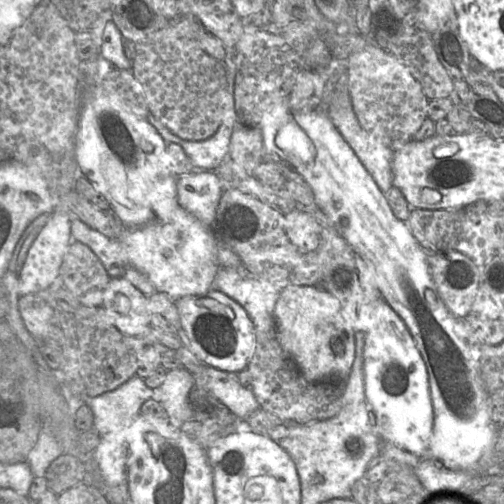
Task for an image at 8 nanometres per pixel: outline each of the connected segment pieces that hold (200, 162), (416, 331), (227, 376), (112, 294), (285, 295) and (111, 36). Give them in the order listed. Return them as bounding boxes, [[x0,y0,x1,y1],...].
[[147,69,240,171],[258,100,498,473],[192,364,260,419],[102,278,152,337],[273,286,355,383],[100,20,132,70]]

